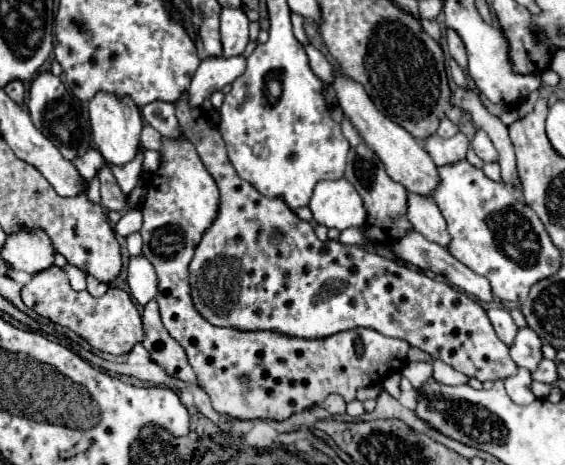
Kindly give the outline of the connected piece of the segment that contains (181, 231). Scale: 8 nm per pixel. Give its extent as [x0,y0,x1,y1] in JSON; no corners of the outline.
[139,135,409,421]

